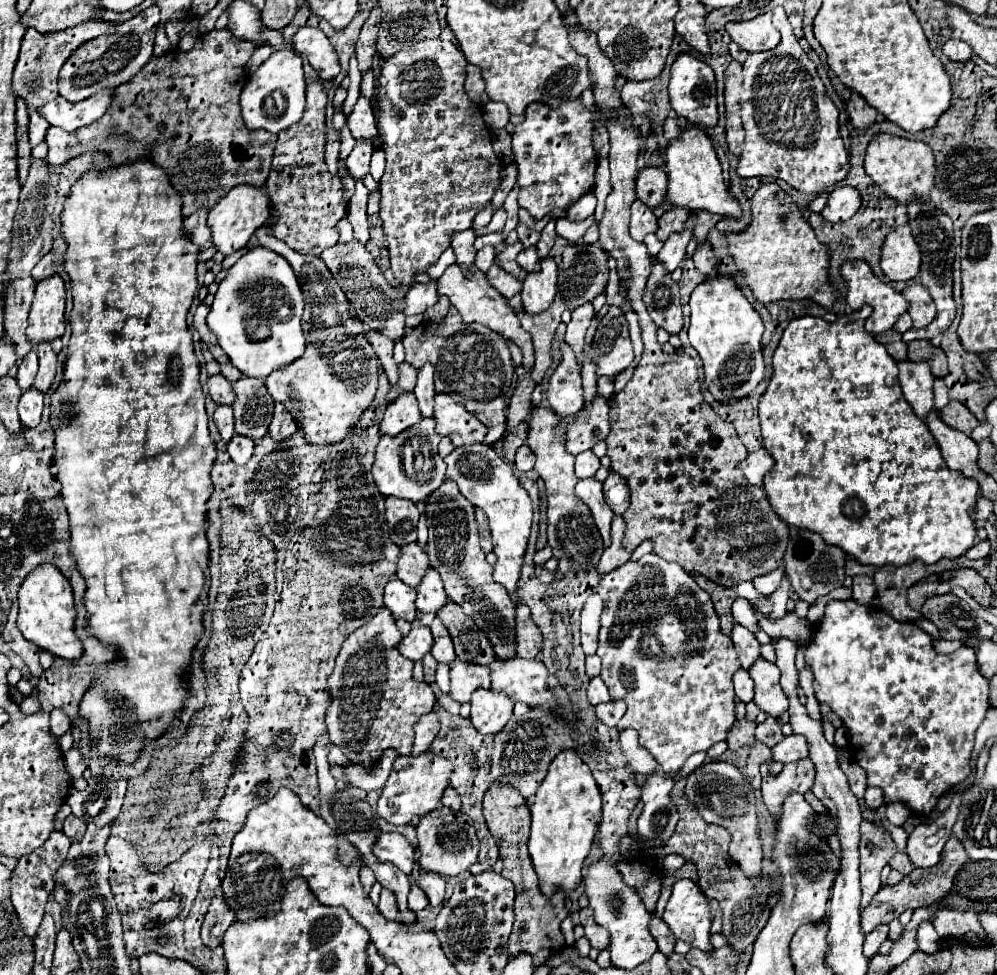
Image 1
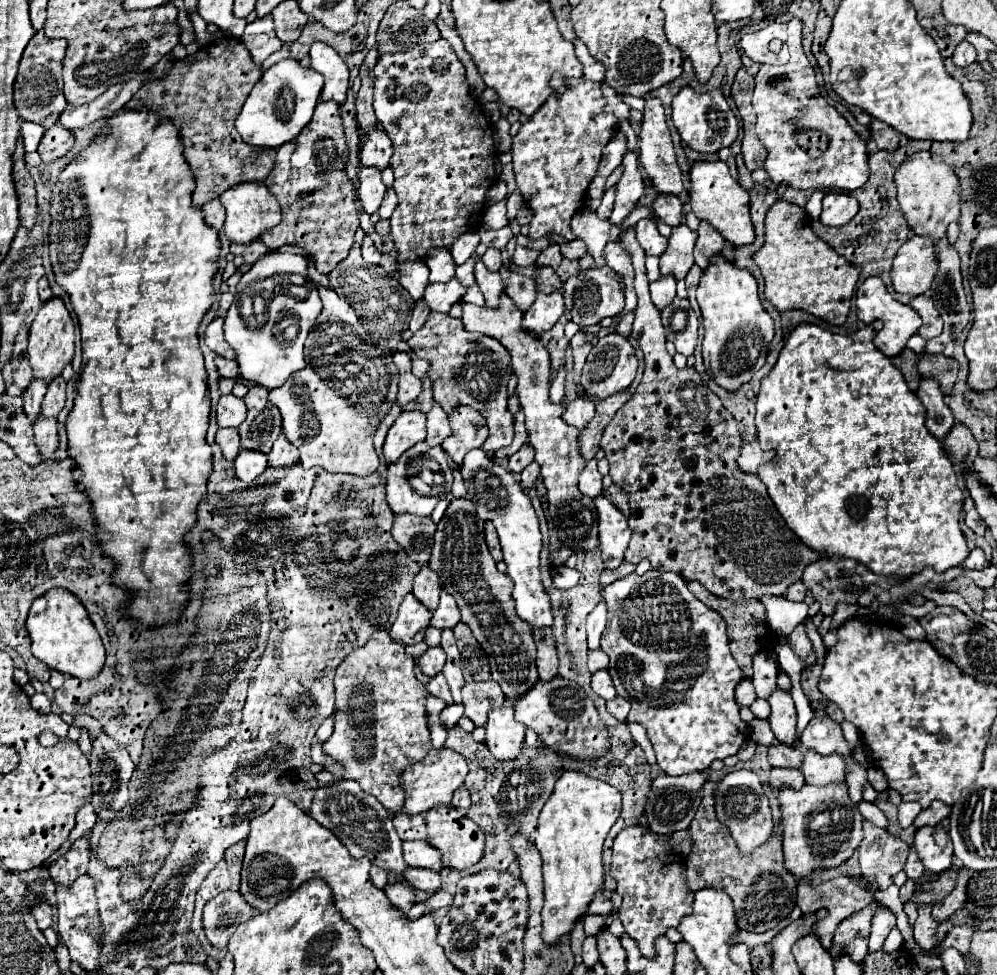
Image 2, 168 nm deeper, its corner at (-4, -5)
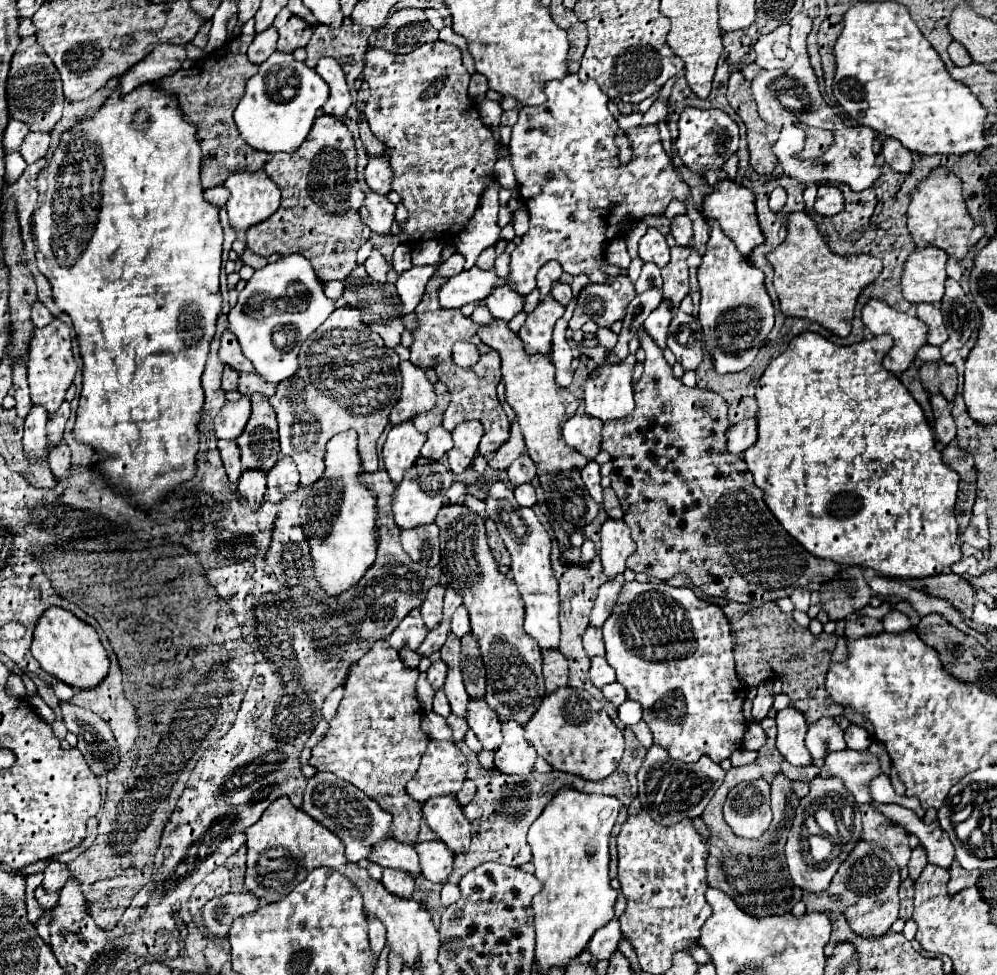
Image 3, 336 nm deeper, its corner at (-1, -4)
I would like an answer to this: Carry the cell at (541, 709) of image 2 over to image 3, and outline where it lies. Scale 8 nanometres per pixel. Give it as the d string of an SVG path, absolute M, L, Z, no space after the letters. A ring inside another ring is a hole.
M559 687L541 699L539 709L523 725L535 751L559 771L575 773L583 779L603 779L611 775L623 755L623 735L609 719L601 703L583 689Z

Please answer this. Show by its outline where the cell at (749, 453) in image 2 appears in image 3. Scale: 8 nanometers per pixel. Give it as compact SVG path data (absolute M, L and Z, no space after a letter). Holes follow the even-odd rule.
M745 419L733 425L731 431L727 433L727 451L741 457L745 449L755 445L755 441L757 441L757 423L755 419Z

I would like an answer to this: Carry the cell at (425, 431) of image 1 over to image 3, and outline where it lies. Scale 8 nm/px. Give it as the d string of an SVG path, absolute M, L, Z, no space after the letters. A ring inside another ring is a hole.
M419 457L413 467L407 469L407 475L403 477L401 483L397 483L395 491L393 491L393 517L395 523L401 529L409 529L409 527L417 527L423 523L433 523L437 517L437 511L443 505L443 495L447 493L447 489L453 483L453 473L451 469L445 465L445 461L429 461Z

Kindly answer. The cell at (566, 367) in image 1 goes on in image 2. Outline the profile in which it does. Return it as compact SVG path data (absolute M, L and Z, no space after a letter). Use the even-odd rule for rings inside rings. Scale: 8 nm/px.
M578 398L574 402L566 402L566 412L564 412L562 420L570 426L576 426L578 430L584 430L588 426L588 422L594 418L594 414L596 414L594 402Z

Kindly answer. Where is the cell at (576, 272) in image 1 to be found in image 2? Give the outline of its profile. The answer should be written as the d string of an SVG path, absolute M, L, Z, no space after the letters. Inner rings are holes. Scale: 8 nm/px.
M592 266L590 270L584 270L564 282L564 300L566 300L566 310L572 314L572 322L576 322L580 328L590 324L600 324L600 320L604 320L606 316L612 318L624 310L622 276L608 266L604 268Z

